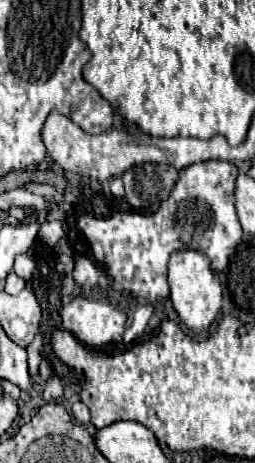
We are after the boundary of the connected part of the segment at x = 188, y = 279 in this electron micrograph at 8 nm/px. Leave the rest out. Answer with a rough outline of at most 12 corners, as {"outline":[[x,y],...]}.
{"outline":[[201,252],[169,258],[171,302],[195,334],[219,316],[219,276]]}

